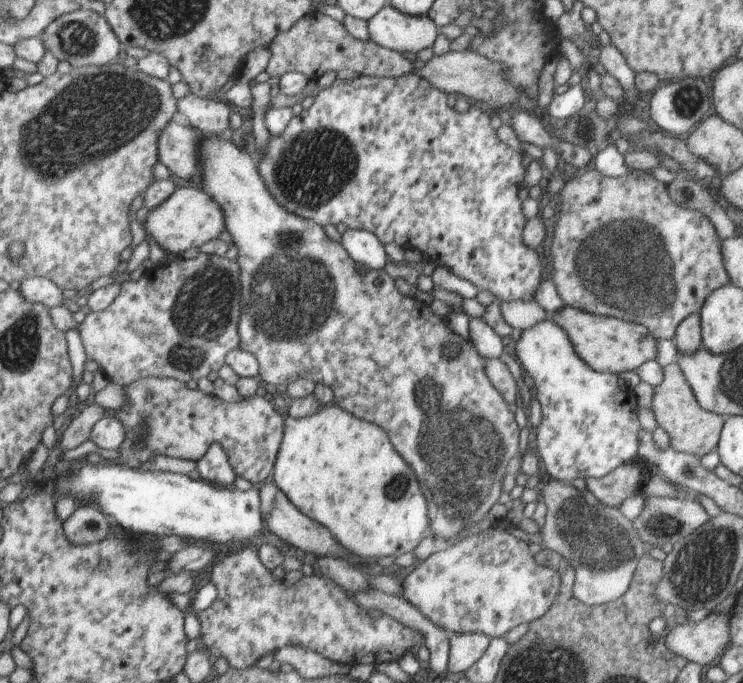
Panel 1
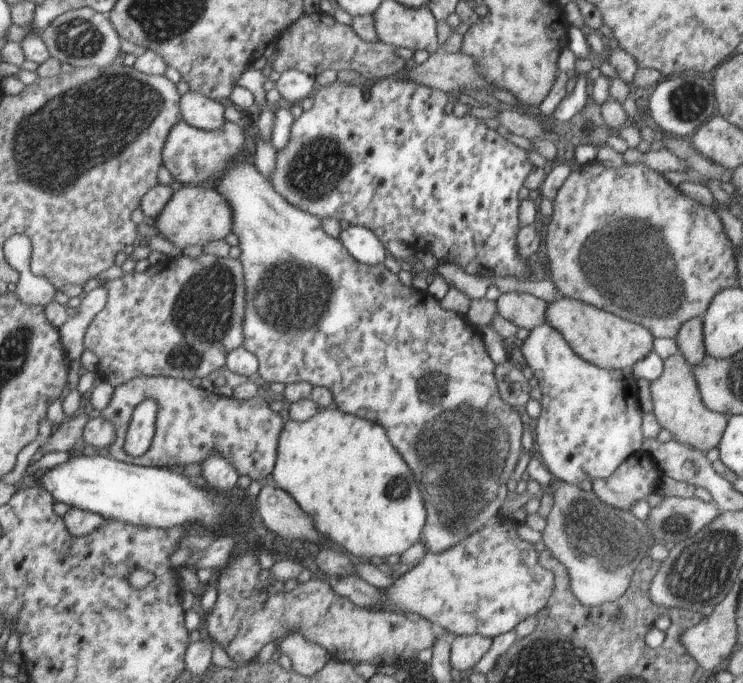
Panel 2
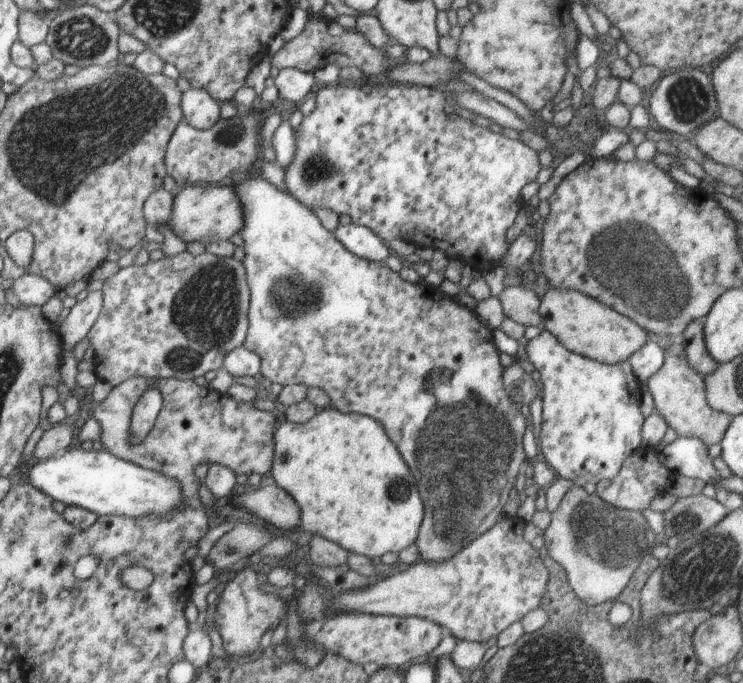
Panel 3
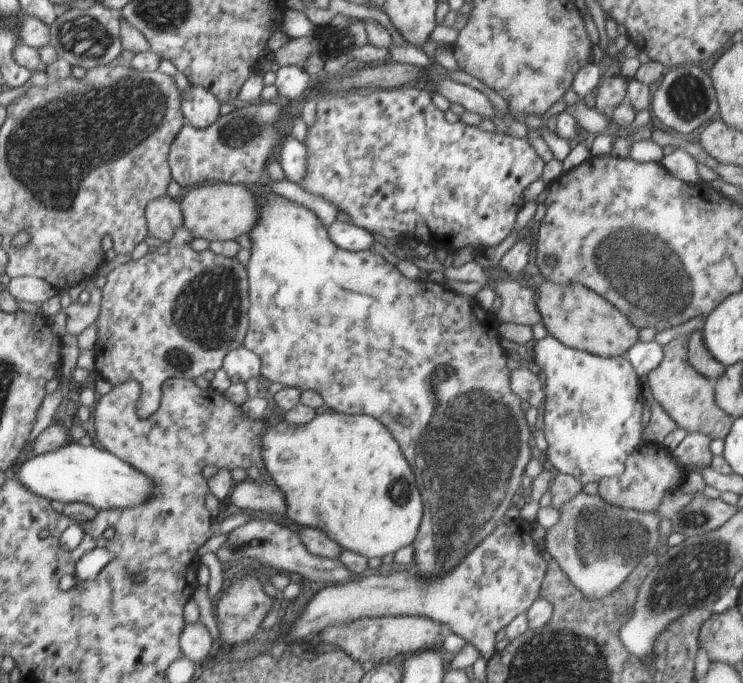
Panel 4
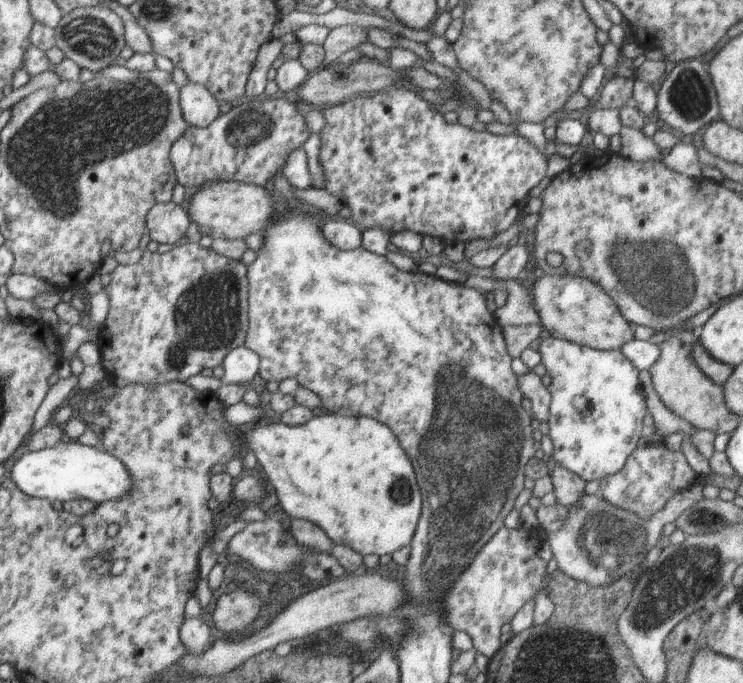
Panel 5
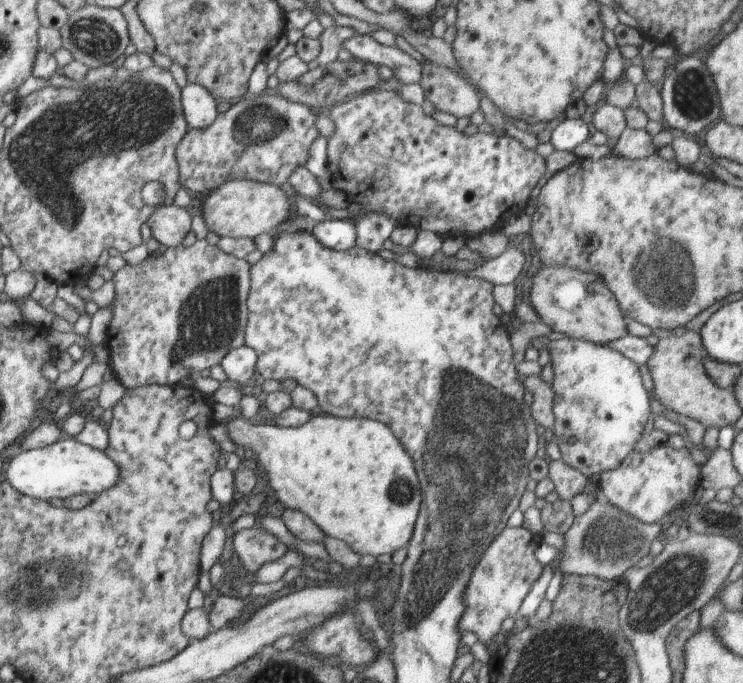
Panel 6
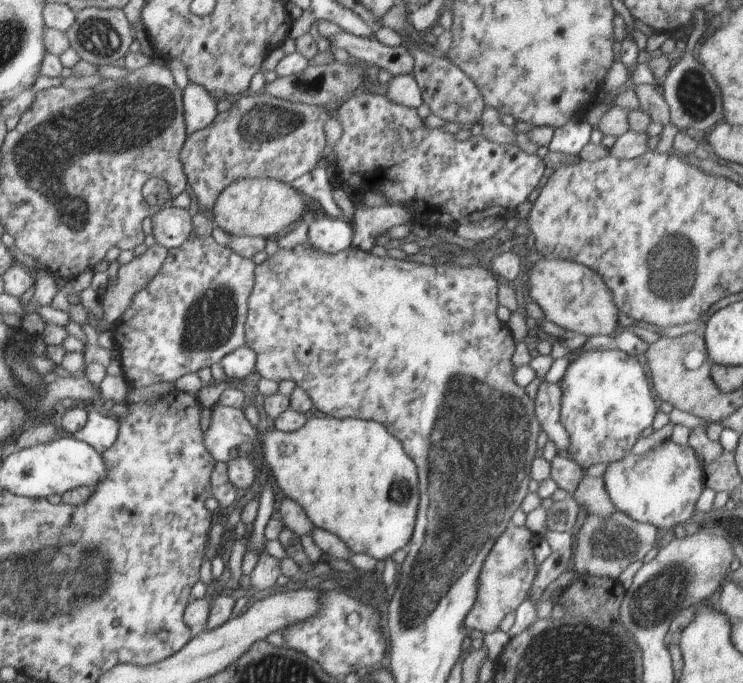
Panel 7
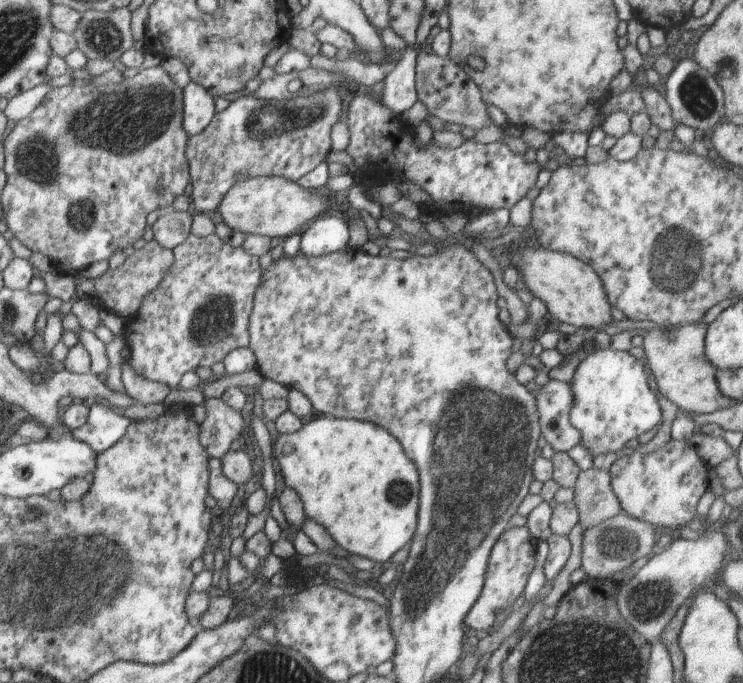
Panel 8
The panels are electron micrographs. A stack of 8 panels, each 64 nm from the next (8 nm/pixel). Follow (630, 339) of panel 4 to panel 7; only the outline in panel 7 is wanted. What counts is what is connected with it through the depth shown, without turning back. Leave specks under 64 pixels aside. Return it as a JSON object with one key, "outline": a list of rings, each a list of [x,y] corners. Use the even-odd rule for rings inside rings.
{"outline":[[[544,259],[535,262],[530,271],[530,299],[534,301],[544,311],[546,321],[562,326],[566,330],[572,330],[577,334],[582,334],[586,338],[596,335],[612,337],[622,328],[618,323],[620,312],[613,299],[611,290],[606,286],[604,279],[591,268],[573,263],[566,259]]]}

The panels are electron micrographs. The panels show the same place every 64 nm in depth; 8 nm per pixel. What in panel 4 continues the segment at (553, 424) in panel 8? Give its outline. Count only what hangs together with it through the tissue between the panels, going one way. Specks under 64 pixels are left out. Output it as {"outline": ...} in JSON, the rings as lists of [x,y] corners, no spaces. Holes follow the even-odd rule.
{"outline":[[[518,367],[510,372],[506,372],[510,379],[512,392],[521,400],[528,402],[530,406],[534,406],[537,410],[540,404],[545,401],[544,389],[538,376],[530,369]]]}

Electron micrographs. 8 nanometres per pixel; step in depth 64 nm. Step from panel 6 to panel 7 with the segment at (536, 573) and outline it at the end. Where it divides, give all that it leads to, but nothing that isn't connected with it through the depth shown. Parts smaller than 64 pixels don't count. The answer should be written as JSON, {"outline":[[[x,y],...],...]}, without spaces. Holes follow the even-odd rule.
{"outline":[[[511,522],[498,536],[495,544],[485,558],[479,574],[478,596],[463,622],[465,630],[480,630],[484,634],[494,632],[506,613],[516,611],[529,594],[537,575],[536,560],[532,551],[539,542],[533,532],[525,526],[517,527]]]}

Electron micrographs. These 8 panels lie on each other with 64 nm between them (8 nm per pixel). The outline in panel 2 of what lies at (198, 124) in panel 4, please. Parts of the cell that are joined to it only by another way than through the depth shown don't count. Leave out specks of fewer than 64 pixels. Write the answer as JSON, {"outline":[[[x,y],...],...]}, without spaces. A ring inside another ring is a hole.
{"outline":[[[186,92],[183,96],[183,116],[188,125],[202,131],[218,130],[224,125],[224,106],[198,92]]]}

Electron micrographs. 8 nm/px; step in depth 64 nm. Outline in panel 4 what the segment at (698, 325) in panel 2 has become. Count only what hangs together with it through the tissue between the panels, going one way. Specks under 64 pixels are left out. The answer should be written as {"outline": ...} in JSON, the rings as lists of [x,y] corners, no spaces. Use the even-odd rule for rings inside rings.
{"outline":[[[695,330],[688,335],[687,348],[689,363],[702,376],[714,382],[720,378],[720,375],[723,375],[725,366],[711,355],[703,341],[702,330]]]}

